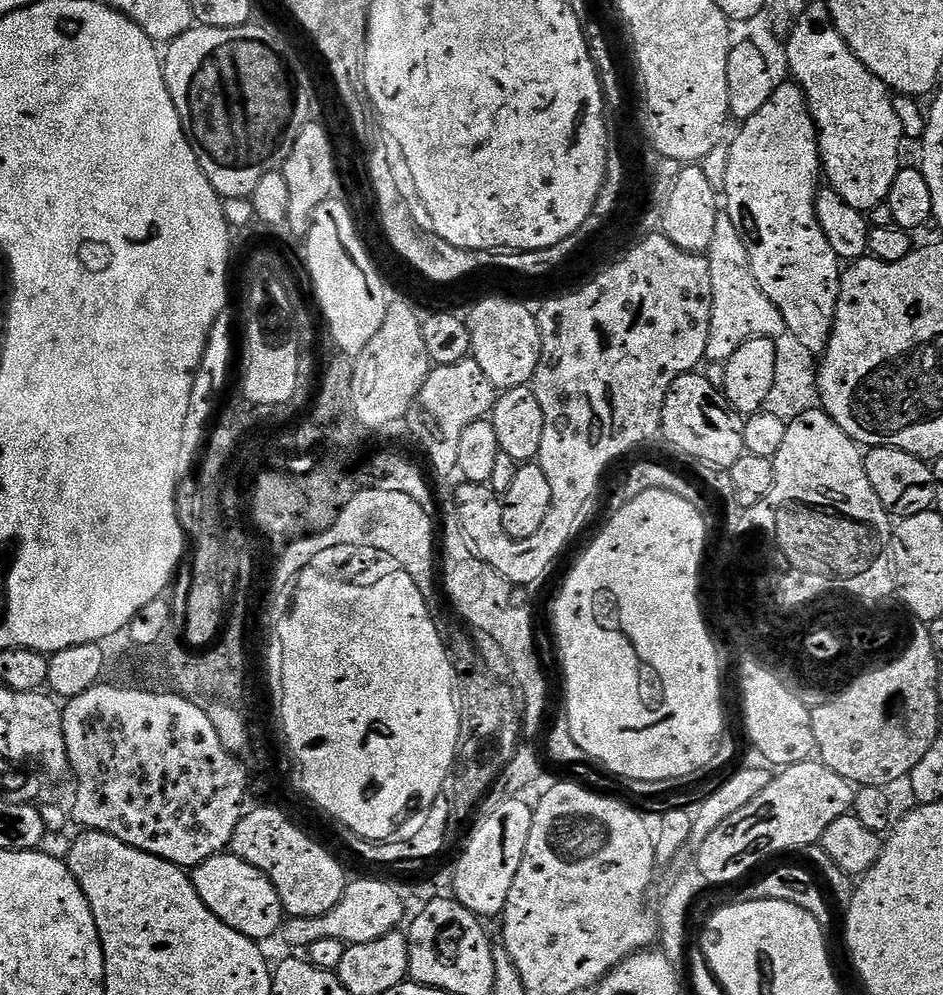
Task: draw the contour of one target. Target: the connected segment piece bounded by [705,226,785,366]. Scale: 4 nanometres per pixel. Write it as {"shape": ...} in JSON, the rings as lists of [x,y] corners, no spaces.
{"shape":[[[717,227],[712,245],[708,247],[706,259],[708,262],[706,279],[712,317],[708,320],[705,353],[709,361],[712,359],[716,366],[720,366],[747,340],[758,336],[775,338],[785,331],[785,327],[780,311],[758,290],[758,284],[754,282],[752,272],[748,268],[746,246],[742,246],[738,234],[733,232],[731,227]]]}

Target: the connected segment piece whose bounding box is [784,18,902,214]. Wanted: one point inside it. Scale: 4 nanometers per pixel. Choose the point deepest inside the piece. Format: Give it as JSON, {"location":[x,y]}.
{"location":[858,133]}

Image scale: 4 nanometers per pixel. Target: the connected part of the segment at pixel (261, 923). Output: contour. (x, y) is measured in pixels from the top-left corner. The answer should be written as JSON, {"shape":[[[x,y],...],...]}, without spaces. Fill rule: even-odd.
{"shape":[[[235,854],[212,856],[191,869],[192,885],[202,902],[223,924],[238,934],[265,942],[279,933],[282,923],[280,899],[268,878]]]}

